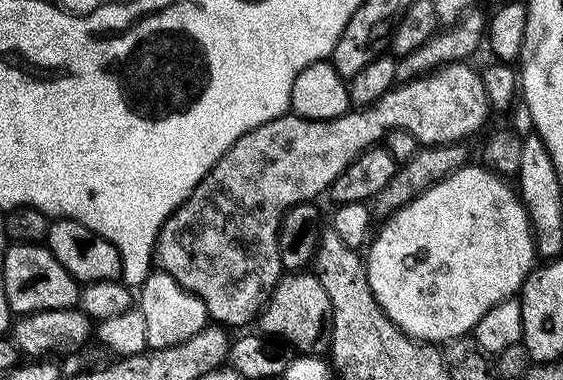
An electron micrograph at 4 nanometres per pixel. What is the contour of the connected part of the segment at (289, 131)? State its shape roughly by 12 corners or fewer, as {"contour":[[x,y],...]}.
{"contour":[[452,62],[335,120],[235,140],[161,226],[156,269],[245,326],[286,210],[390,130],[464,143],[491,115]]}

